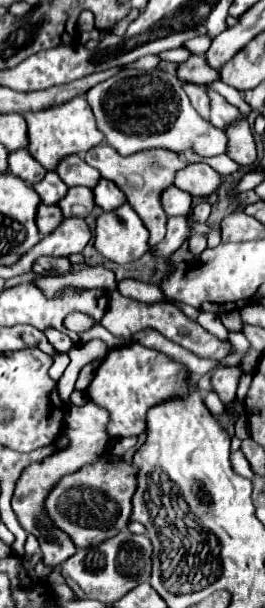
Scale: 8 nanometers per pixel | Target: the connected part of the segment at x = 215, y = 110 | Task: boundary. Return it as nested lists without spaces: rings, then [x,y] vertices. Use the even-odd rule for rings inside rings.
[[[207,89],[207,95],[209,95],[209,105],[211,105],[209,121],[213,121],[213,125],[215,125],[215,127],[223,129],[223,127],[225,127],[225,125],[229,125],[231,121],[245,117],[245,115],[241,115],[241,113],[237,111],[237,107],[229,105],[229,103],[219,95],[219,93],[215,93],[215,91]]]

